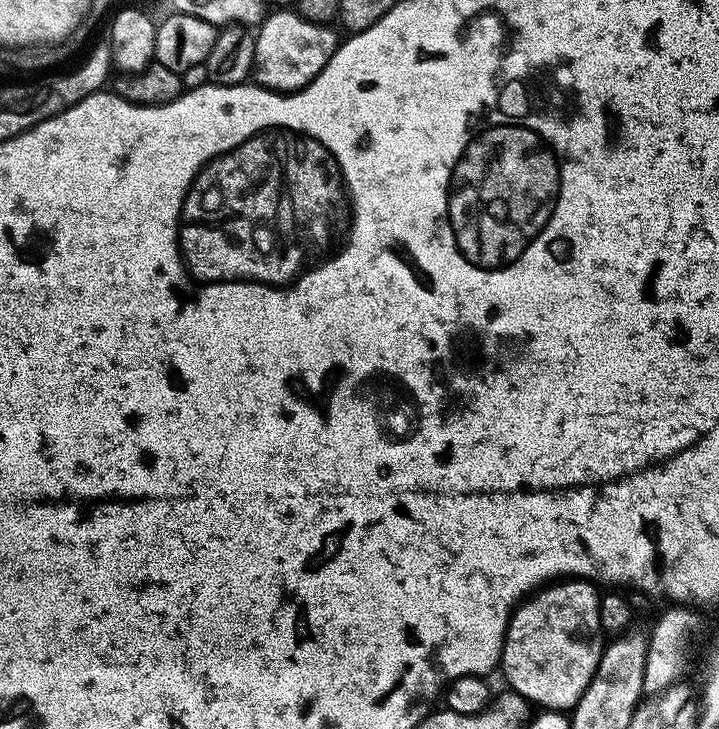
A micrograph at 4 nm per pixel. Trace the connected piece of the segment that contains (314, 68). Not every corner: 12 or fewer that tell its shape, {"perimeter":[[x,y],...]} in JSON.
{"perimeter":[[265,15],[255,83],[306,87],[336,52],[327,23]]}

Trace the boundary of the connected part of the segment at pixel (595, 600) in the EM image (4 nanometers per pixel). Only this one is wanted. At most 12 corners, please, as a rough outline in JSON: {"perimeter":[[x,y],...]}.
{"perimeter":[[591,580],[513,611],[499,667],[518,695],[576,707],[606,645]]}

